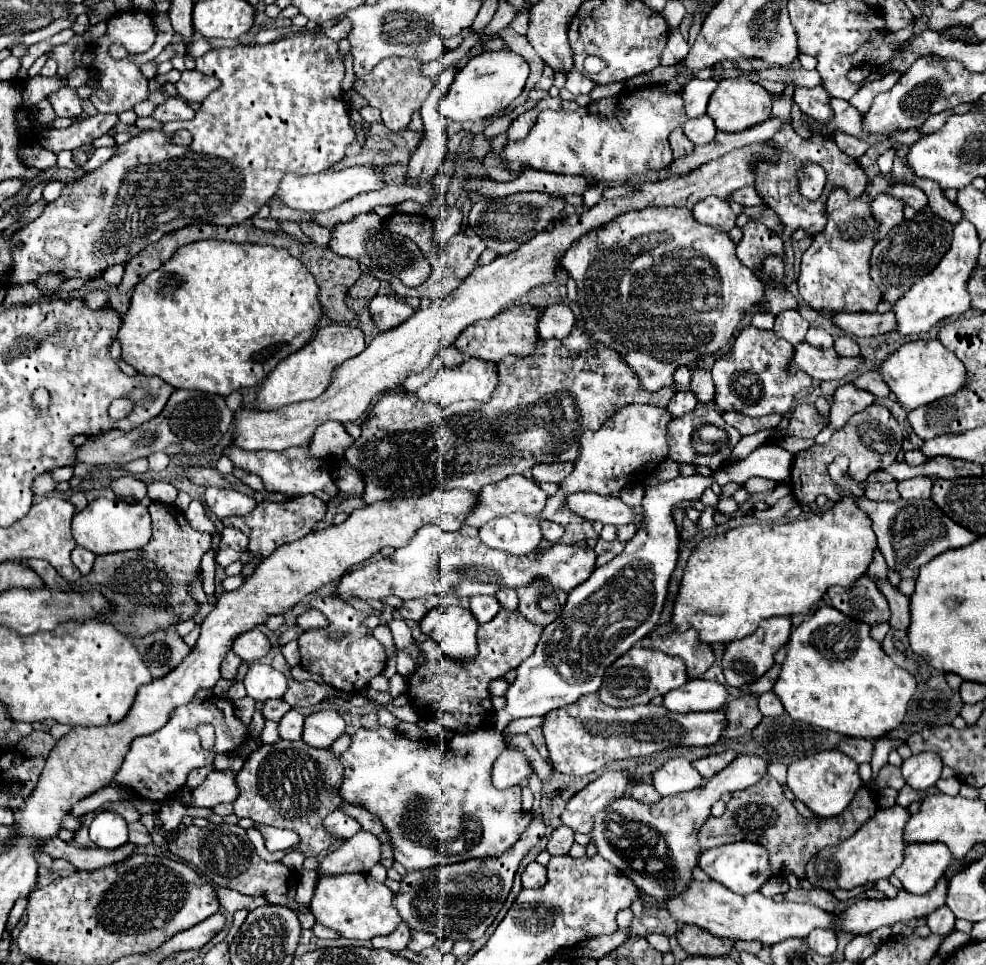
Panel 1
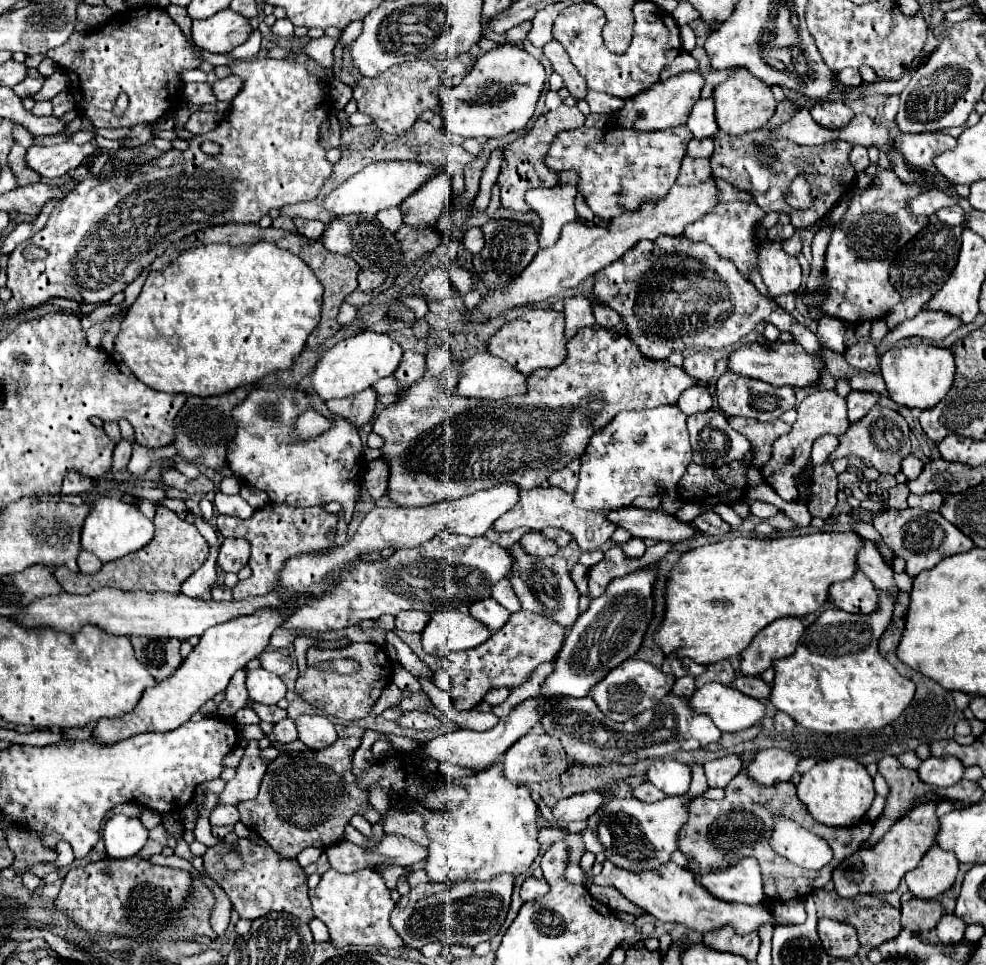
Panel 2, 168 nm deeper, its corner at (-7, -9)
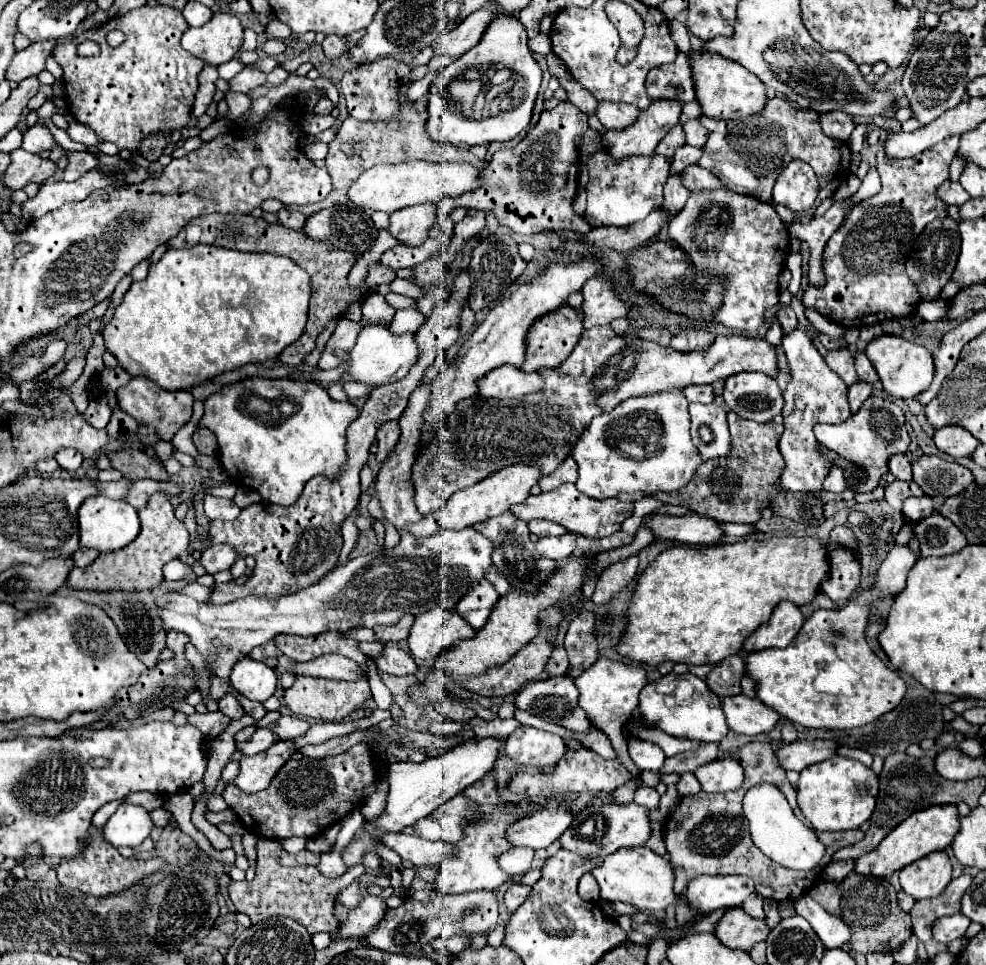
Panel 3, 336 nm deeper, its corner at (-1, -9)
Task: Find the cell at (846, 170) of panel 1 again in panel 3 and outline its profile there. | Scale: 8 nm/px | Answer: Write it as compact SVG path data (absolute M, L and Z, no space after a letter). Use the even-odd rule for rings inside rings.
M769 99L759 115L747 119L707 119L701 115L701 123L709 129L709 139L703 147L699 167L711 171L727 189L755 195L763 201L771 199L773 181L781 171L781 161L801 159L813 167L819 179L817 203L831 197L841 183L849 177L851 167L851 149L847 143L823 135L819 127L819 113L793 107L783 99Z

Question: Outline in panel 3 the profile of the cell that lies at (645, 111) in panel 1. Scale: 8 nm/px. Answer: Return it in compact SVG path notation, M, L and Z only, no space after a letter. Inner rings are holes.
M677 123L673 131L669 131L663 141L657 145L657 155L653 157L631 157L623 161L613 161L607 151L593 153L587 161L589 167L589 183L587 183L587 209L583 219L591 227L625 227L635 221L645 219L651 211L663 205L663 185L669 179L669 157L673 157L675 149L685 143L683 127Z

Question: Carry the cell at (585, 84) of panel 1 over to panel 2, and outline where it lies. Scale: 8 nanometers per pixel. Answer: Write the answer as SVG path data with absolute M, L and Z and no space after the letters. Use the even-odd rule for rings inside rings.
M587 89L585 101L589 103L589 109L593 113L603 113L603 115L617 113L623 107L623 99L617 99L613 95L605 95L601 91L589 91L589 89Z

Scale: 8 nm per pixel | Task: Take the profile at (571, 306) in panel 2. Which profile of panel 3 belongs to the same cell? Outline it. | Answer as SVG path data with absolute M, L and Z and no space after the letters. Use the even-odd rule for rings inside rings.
M607 275L591 277L583 287L585 327L609 325L617 317L627 317L627 303L613 289L613 279Z

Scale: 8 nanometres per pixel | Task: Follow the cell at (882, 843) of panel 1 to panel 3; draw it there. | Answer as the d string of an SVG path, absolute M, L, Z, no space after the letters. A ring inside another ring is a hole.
M935 805L929 809L923 809L919 813L913 813L903 823L899 823L881 843L875 851L869 851L861 855L855 863L855 871L861 875L873 875L873 877L891 877L893 871L903 869L905 865L933 853L939 849L945 849L953 843L955 835L959 831L959 811L957 805Z

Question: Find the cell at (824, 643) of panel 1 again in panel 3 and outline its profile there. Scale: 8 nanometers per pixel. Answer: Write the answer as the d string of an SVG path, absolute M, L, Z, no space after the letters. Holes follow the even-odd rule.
M895 545L887 559L883 561L875 587L871 591L863 591L861 597L851 599L845 607L841 609L817 609L801 627L793 643L785 649L767 649L767 651L755 651L745 657L745 671L747 677L755 681L755 691L757 699L765 703L767 707L775 709L783 719L803 725L803 727L813 727L813 729L853 729L853 727L863 727L871 721L875 721L879 715L889 713L895 709L903 695L905 695L905 681L891 671L867 645L865 641L865 627L867 627L867 617L869 609L873 607L875 599L883 599L887 595L897 595L899 591L905 589L905 579L909 569L919 561L919 553L911 551L909 545Z

